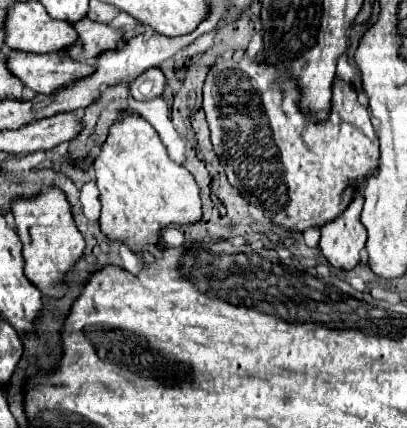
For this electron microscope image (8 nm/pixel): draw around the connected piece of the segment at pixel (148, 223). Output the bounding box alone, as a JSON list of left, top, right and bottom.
[92,110,202,252]

